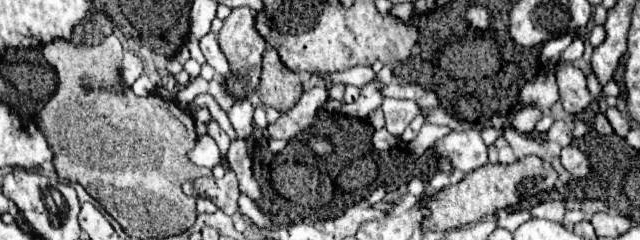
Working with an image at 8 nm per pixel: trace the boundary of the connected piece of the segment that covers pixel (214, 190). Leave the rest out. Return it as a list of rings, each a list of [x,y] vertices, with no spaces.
[[[229,166],[225,170],[225,174],[221,180],[209,176],[209,178],[199,178],[199,180],[191,180],[183,186],[183,192],[189,196],[203,196],[203,198],[211,198],[215,202],[215,206],[219,210],[223,210],[225,214],[233,216],[235,212],[239,212],[239,188],[237,188],[237,178]]]

